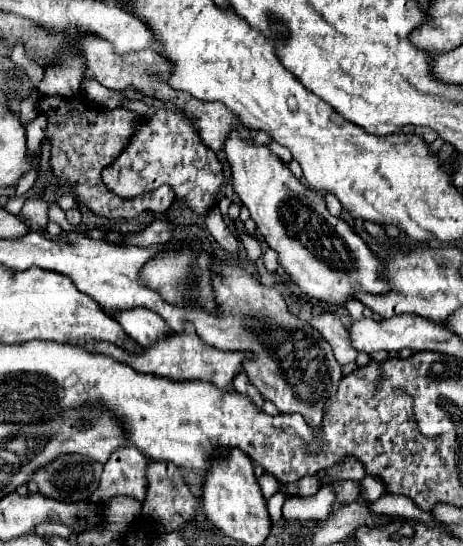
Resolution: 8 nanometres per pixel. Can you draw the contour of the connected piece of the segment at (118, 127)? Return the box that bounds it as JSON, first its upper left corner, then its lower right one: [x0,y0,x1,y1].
[39,95,173,219]

